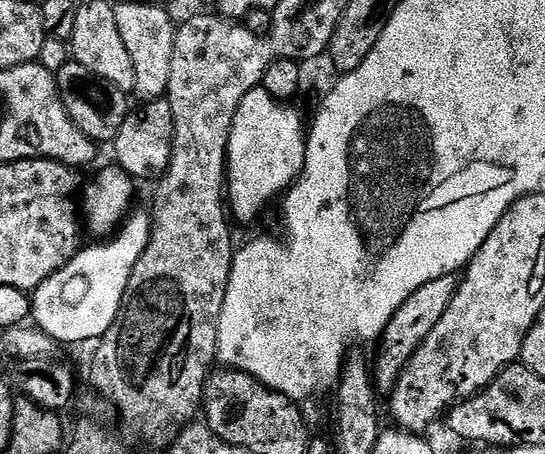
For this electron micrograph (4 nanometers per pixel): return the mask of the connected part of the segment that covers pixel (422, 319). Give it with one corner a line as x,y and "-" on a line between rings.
456,274
434,278
434,282
426,282
426,286
414,290
412,297
396,311
382,337
384,349
381,350
380,357
374,360
374,384
381,393
395,392
396,384
404,375
404,370
411,362
412,356
422,346
422,342
430,334
430,330
434,330
434,326
438,326
442,314
446,314
446,310
454,302
461,283
461,277

